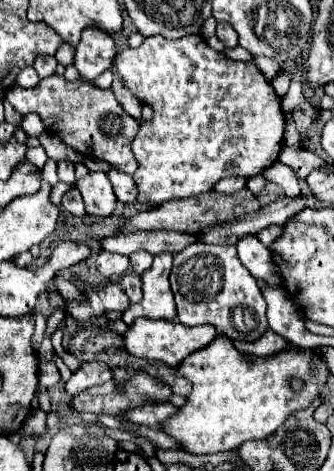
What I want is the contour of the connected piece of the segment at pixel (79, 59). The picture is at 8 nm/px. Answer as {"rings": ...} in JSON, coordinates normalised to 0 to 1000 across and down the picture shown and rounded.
{"rings":[[[257,59],[240,93],[228,98],[222,140],[240,153],[246,170],[275,174],[287,161],[335,144],[341,119],[341,85],[329,76],[311,76],[311,68],[287,68],[287,59]]]}

